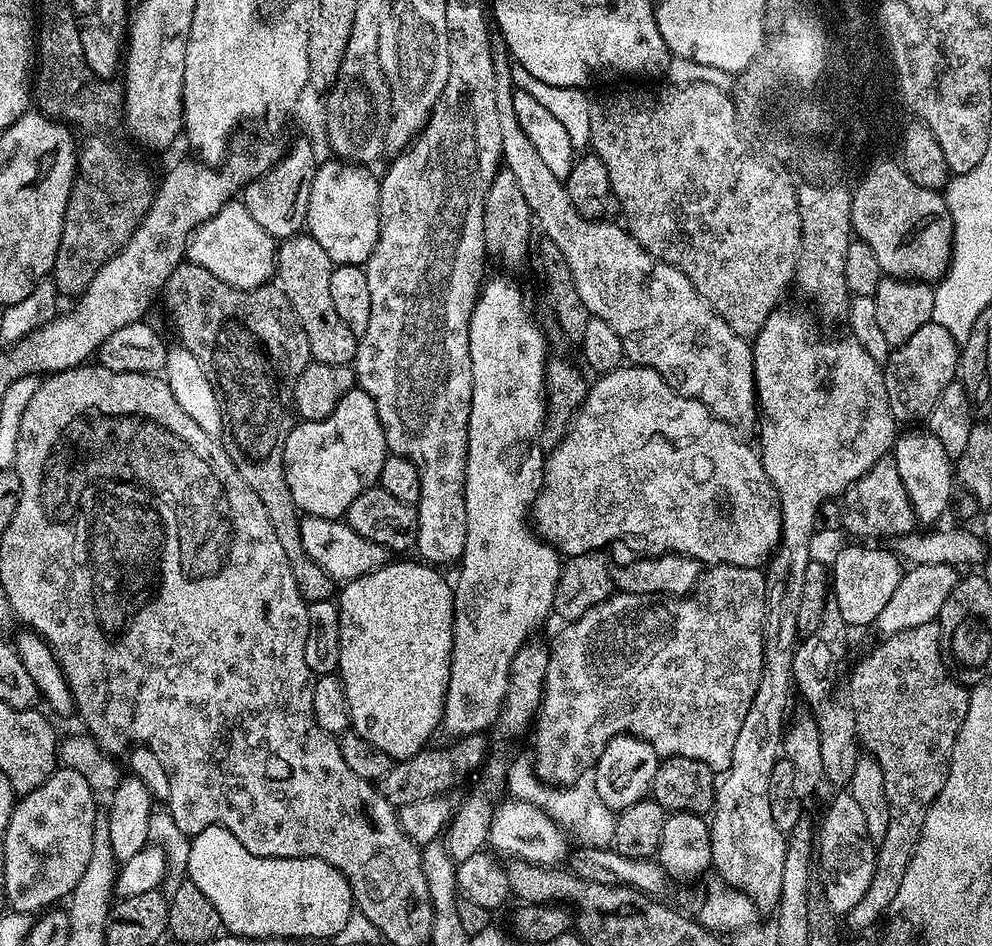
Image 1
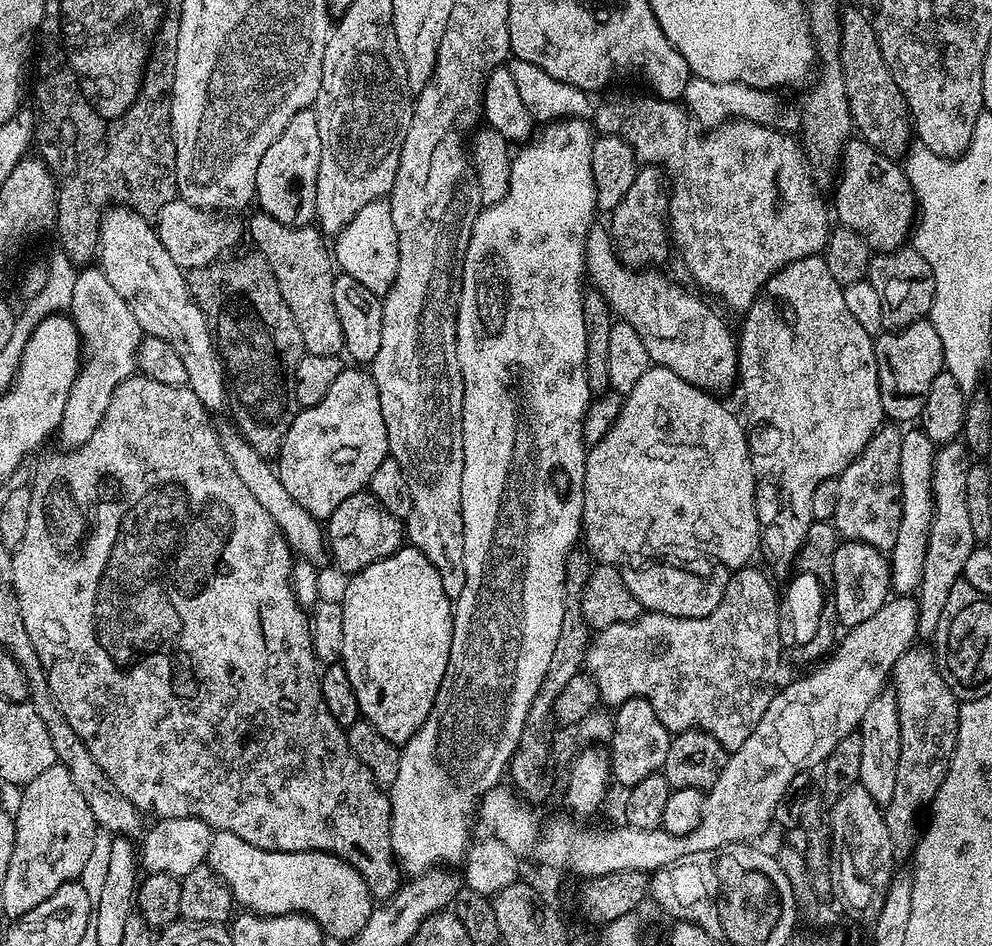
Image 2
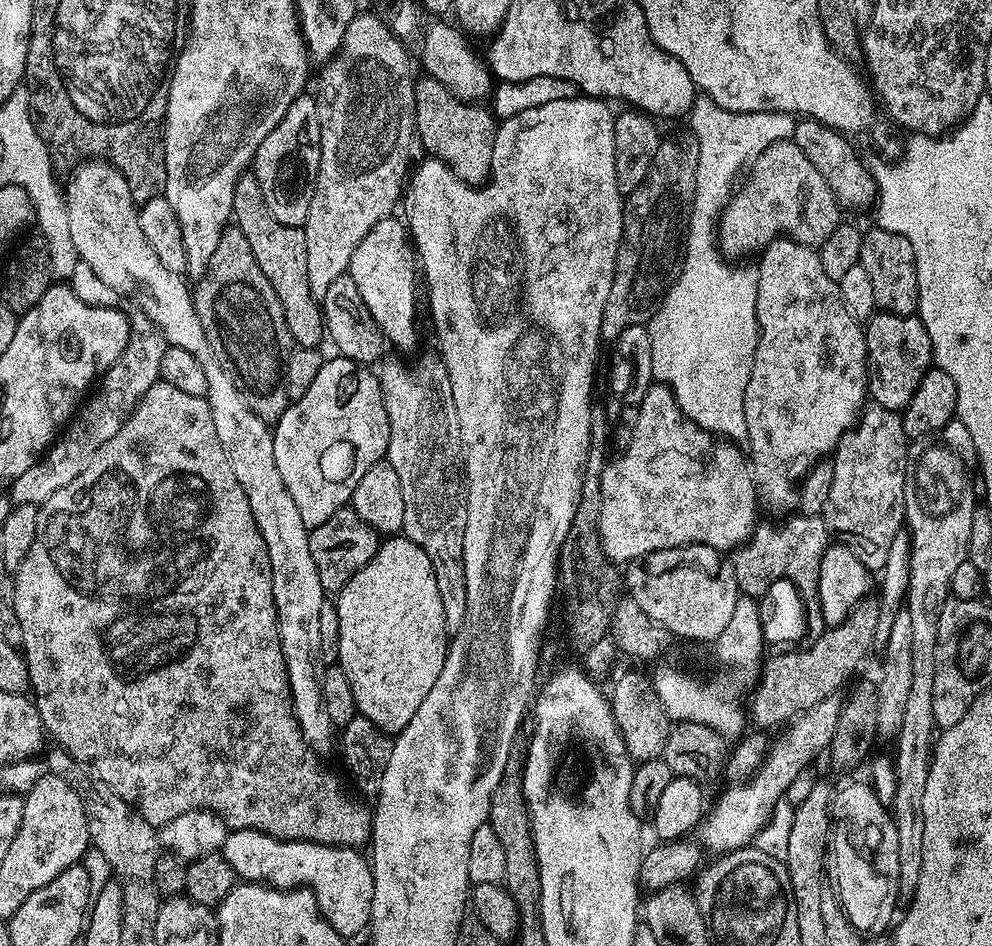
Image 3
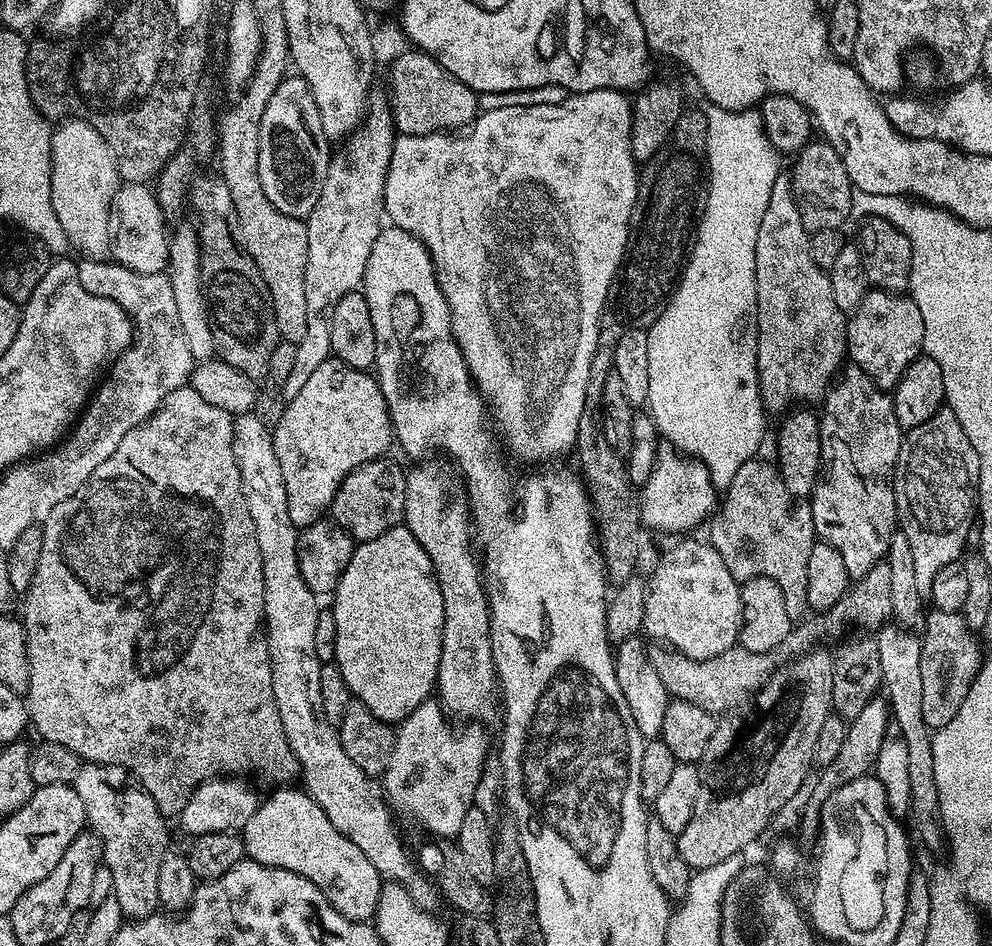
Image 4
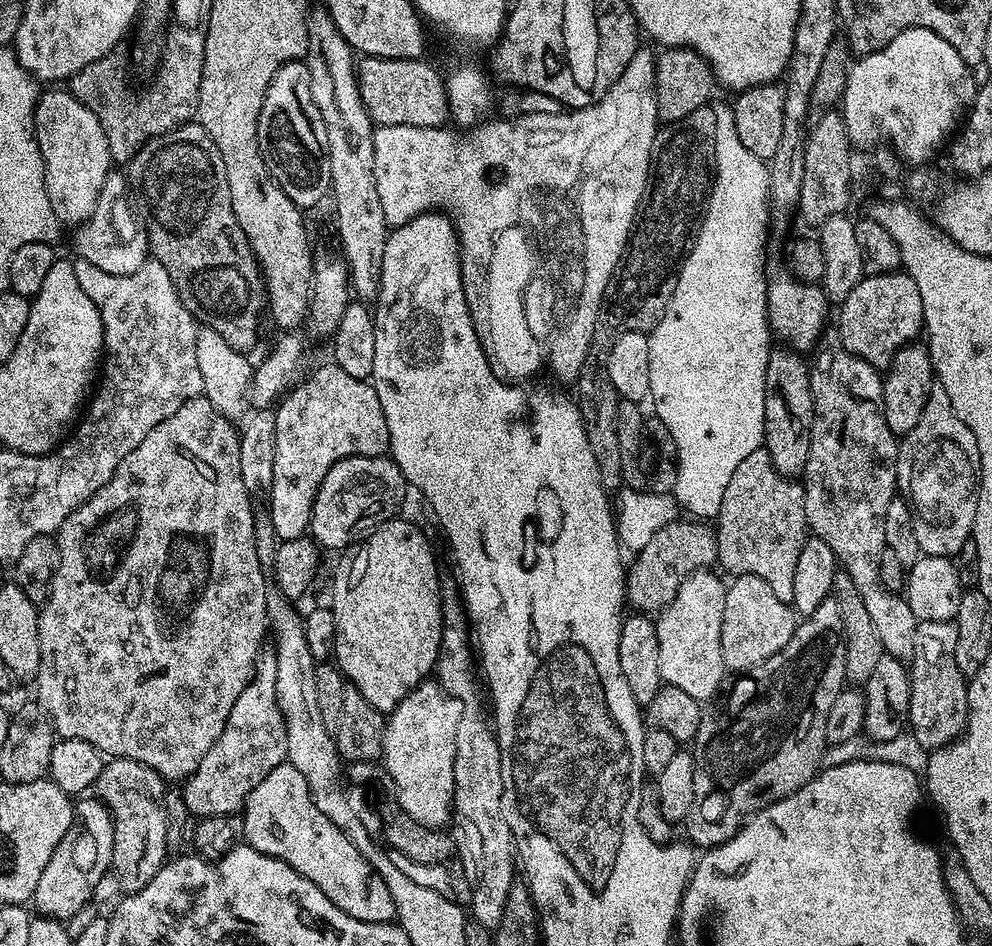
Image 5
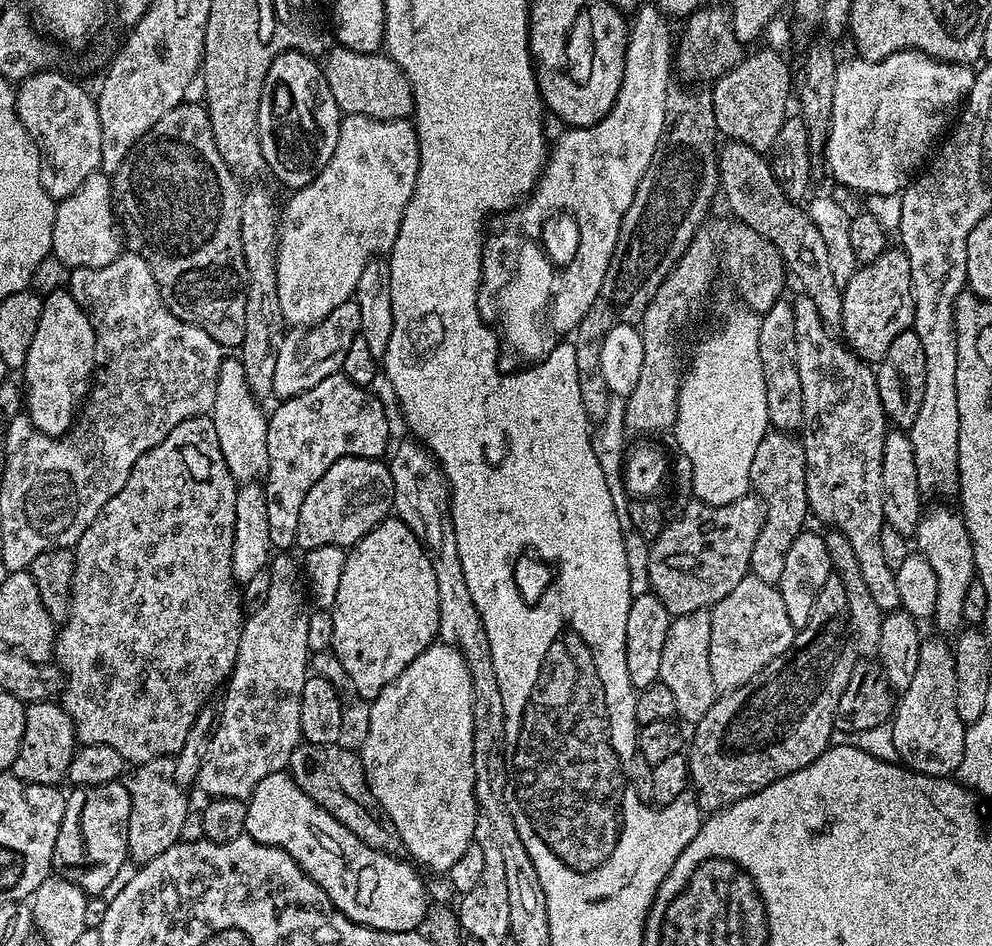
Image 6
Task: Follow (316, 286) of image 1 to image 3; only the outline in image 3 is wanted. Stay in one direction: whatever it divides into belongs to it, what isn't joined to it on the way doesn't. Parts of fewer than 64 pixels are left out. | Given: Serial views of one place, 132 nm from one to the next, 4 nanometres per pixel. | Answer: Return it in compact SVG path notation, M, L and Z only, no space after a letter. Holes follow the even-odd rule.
M252 170L243 172L238 178L238 186L234 186L232 220L235 227L246 234L246 242L250 242L250 250L254 250L258 266L262 266L262 274L270 278L274 294L278 294L278 302L282 302L282 314L286 314L286 326L293 341L302 348L319 349L320 339L323 341L326 336L324 313L321 301L310 290L306 274L306 234L303 227L286 226L270 214L266 194L262 194L262 186L258 186L258 178Z

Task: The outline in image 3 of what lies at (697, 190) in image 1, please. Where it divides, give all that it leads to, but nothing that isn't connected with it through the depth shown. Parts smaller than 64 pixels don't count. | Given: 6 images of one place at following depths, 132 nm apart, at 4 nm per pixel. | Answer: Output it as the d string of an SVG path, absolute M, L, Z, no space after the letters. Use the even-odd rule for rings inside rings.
M780 140L761 152L760 157L747 169L743 184L718 217L718 247L725 257L744 258L747 252L759 253L777 238L791 238L799 244L818 246L826 242L826 238L830 238L830 234L834 234L842 222L842 209L836 203L826 178L818 174L814 162L810 162L810 158L806 158L806 154L798 150L791 140Z

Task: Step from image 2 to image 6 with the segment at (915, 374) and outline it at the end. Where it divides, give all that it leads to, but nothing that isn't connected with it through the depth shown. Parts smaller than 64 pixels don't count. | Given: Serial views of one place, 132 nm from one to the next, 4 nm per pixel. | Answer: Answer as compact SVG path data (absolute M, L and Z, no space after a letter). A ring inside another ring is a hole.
M890 246L874 262L861 264L856 272L846 282L842 289L842 322L839 331L844 332L842 340L847 347L851 348L855 356L875 366L882 358L886 358L886 350L890 350L890 342L898 338L898 334L909 331L914 318L914 294L912 293L912 283L910 282L910 258L905 254L904 249L899 246Z

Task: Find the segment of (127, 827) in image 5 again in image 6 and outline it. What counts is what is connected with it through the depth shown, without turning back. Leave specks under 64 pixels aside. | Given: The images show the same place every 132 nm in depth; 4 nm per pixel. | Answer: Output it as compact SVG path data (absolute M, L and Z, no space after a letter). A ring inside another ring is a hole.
M171 756L154 758L145 764L135 765L127 773L126 783L130 794L130 822L128 823L128 854L133 864L149 864L158 854L166 854L175 844L181 843L182 822L190 805L185 789L174 780L175 759Z

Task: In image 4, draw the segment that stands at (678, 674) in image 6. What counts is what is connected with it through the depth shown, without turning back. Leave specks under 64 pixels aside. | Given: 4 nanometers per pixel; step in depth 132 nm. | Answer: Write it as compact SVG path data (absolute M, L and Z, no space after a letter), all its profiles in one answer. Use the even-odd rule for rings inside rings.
M684 538L681 544L676 544L660 561L656 564L656 569L652 572L652 577L647 577L646 591L644 594L644 626L643 631L649 632L653 636L653 641L659 642L661 645L667 646L669 649L680 652L686 658L691 660L713 660L718 654L722 654L726 650L737 647L740 639L740 629L742 627L742 617L740 615L740 590L741 585L730 574L730 570L726 570L726 562L722 562L722 554L718 554L718 550L714 550L711 542L704 544L700 540L688 540L692 538Z

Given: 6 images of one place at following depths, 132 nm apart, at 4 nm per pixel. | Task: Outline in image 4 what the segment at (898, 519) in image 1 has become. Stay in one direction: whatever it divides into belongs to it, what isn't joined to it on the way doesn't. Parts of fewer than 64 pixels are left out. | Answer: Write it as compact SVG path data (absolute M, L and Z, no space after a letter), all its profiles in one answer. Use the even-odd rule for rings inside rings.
M848 366L837 375L832 381L832 387L829 388L822 401L824 413L819 413L820 422L820 479L816 482L816 489L812 491L810 503L812 506L812 517L814 518L814 526L816 527L816 535L821 541L830 546L834 546L834 550L838 550L838 554L842 554L842 562L846 562L846 570L849 577L853 581L861 580L866 574L866 570L870 570L870 566L881 563L888 555L888 547L890 546L890 538L892 533L897 531L898 517L896 514L896 465L898 464L898 454L900 453L900 441L902 439L902 430L898 426L898 418L894 414L894 406L892 405L892 397L885 389L880 388L868 377L861 368Z

